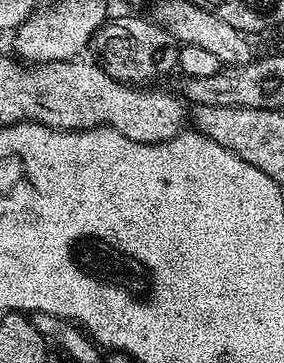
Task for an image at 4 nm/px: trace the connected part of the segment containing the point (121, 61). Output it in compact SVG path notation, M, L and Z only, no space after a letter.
M119 16L116 20L108 19L97 29L93 41L93 53L95 52L96 56L94 59L99 67L104 68L115 80L132 86L143 86L146 85L146 80L159 80L171 71L174 73L179 67L180 47L180 42L175 40L167 28L163 28L154 19L146 20L143 16Z

